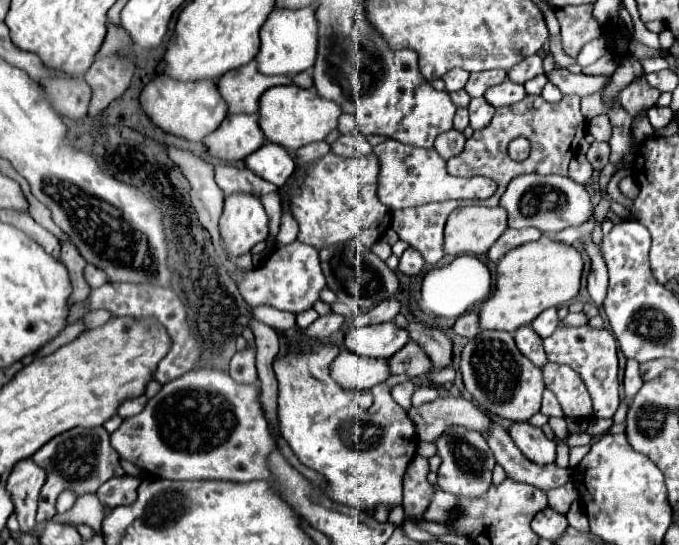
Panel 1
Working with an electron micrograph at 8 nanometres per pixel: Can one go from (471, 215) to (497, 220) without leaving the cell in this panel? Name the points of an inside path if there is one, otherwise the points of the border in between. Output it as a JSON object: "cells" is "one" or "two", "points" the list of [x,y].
{"cells":"one","points":[[484,216]]}

